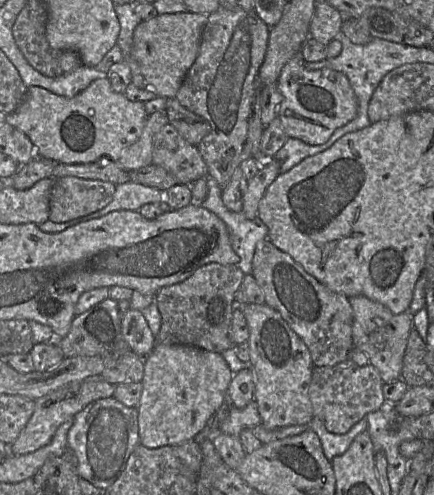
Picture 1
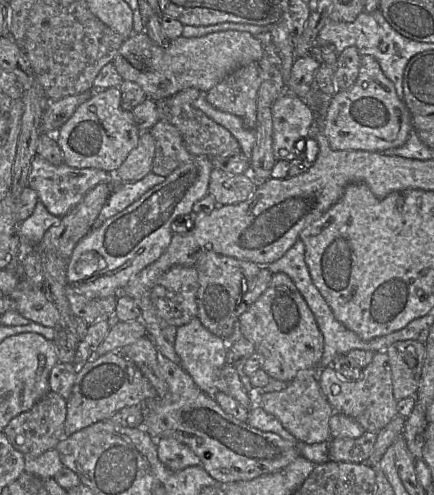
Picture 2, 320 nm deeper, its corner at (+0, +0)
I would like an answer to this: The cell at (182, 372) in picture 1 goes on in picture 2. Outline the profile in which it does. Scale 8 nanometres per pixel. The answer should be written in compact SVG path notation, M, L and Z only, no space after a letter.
M173 438L156 440L159 460L170 470L201 465L201 459L185 444Z

